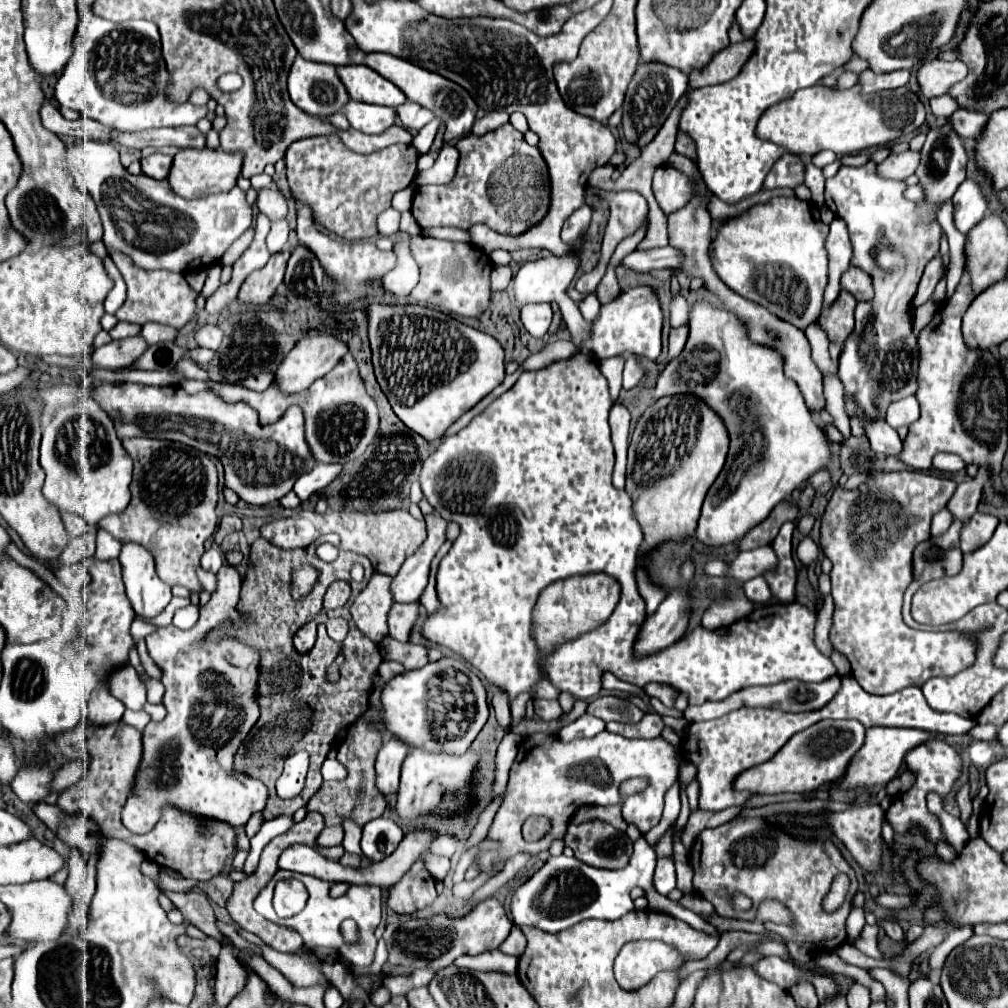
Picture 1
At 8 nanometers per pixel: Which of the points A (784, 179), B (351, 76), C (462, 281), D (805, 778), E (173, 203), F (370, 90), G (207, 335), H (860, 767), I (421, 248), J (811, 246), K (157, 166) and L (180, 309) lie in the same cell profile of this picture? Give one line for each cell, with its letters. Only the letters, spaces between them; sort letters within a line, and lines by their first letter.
A
B F
C I
D
E
G
H
J
K
L

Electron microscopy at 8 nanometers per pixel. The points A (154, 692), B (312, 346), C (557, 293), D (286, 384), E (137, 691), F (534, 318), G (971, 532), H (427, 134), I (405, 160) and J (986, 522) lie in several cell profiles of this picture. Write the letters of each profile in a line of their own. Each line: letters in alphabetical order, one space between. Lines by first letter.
A
B D
C
E
F
G J
H
I

